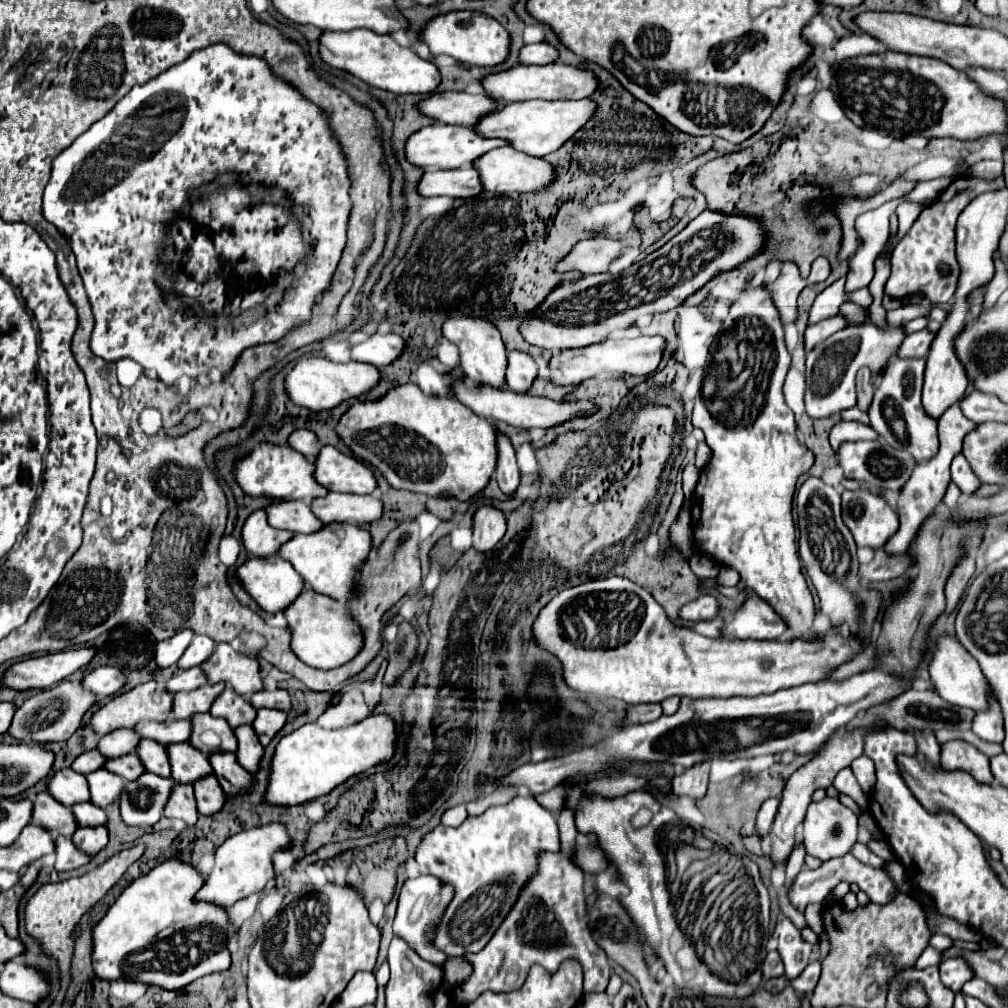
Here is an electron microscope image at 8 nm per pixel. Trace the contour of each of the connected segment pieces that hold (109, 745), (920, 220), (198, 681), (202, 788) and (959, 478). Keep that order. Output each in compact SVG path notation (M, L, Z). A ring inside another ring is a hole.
M118 728L118 730L110 732L110 734L100 736L98 750L106 758L120 758L124 754L134 752L134 744L138 744L138 740L140 740L140 736L134 730Z
M956 178L942 194L940 200L930 204L920 212L908 234L898 242L894 254L892 254L892 272L886 282L884 292L892 298L908 298L914 294L926 296L930 302L950 302L954 294L954 282L956 282L956 260L954 260L954 246L956 246L956 222L960 212L980 194L984 192L998 192L1006 188L1006 182L1002 178L994 182L976 180L976 178ZM946 264L950 268L950 274L942 274L940 266Z
M194 666L194 668L188 668L188 670L178 670L178 672L166 682L166 690L170 692L170 696L174 696L174 694L180 692L180 690L200 688L204 682L206 682L204 672L202 672L198 666Z
M214 774L204 776L202 780L194 782L194 794L196 794L196 802L198 802L198 812L200 814L214 814L222 808L226 796L216 780Z
M962 452L956 454L954 460L952 460L952 480L958 484L958 488L960 488L960 492L962 492L964 496L970 496L970 494L980 486L980 480L978 480L978 478L974 476L974 472L970 470L970 464L968 464L968 460L962 456Z

